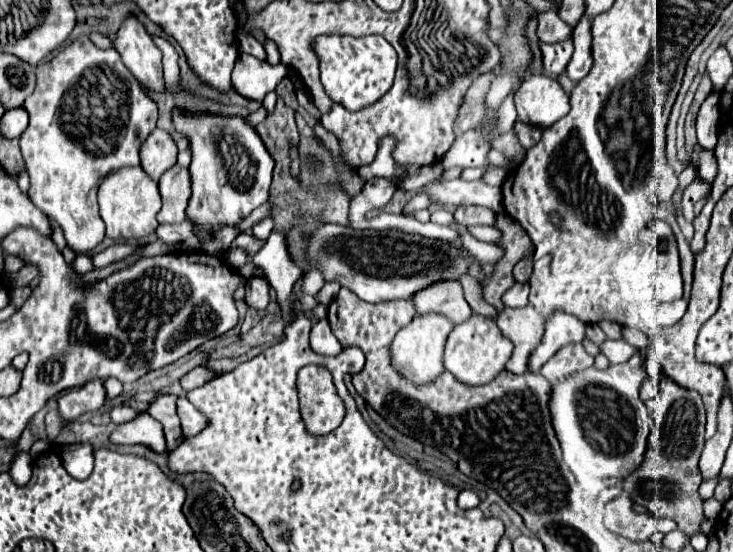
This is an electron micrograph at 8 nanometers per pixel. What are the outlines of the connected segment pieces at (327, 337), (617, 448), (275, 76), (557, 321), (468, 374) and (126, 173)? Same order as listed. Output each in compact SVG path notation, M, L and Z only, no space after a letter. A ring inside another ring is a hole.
M320 319L314 327L312 327L312 333L310 333L310 345L312 349L316 349L316 353L320 355L336 355L342 345L338 343L338 339L332 335L330 331L330 325L328 325L328 319Z
M634 355L622 365L610 365L606 371L592 367L552 387L552 425L562 445L564 461L578 481L588 477L626 479L642 463L648 439L648 411L638 395L642 381L642 357Z
M241 52L231 74L232 85L236 93L250 101L262 103L266 93L274 91L276 85L288 75L286 65L272 67L266 61L258 61L252 55Z
M554 313L546 321L546 335L542 343L532 351L528 367L532 371L540 371L540 367L562 347L570 343L582 343L584 341L586 325L568 313Z
M472 315L468 321L454 327L454 333L450 333L446 341L446 353L444 353L444 367L462 383L466 385L482 385L490 383L500 371L504 371L506 361L510 359L514 345L510 339L502 335L496 321L486 319L482 315Z
M138 167L120 169L118 173L110 173L106 181L102 181L100 189L100 215L106 223L106 237L110 239L140 239L156 231L158 221L156 213L162 207L162 199L158 193L158 183L152 181L146 171Z

